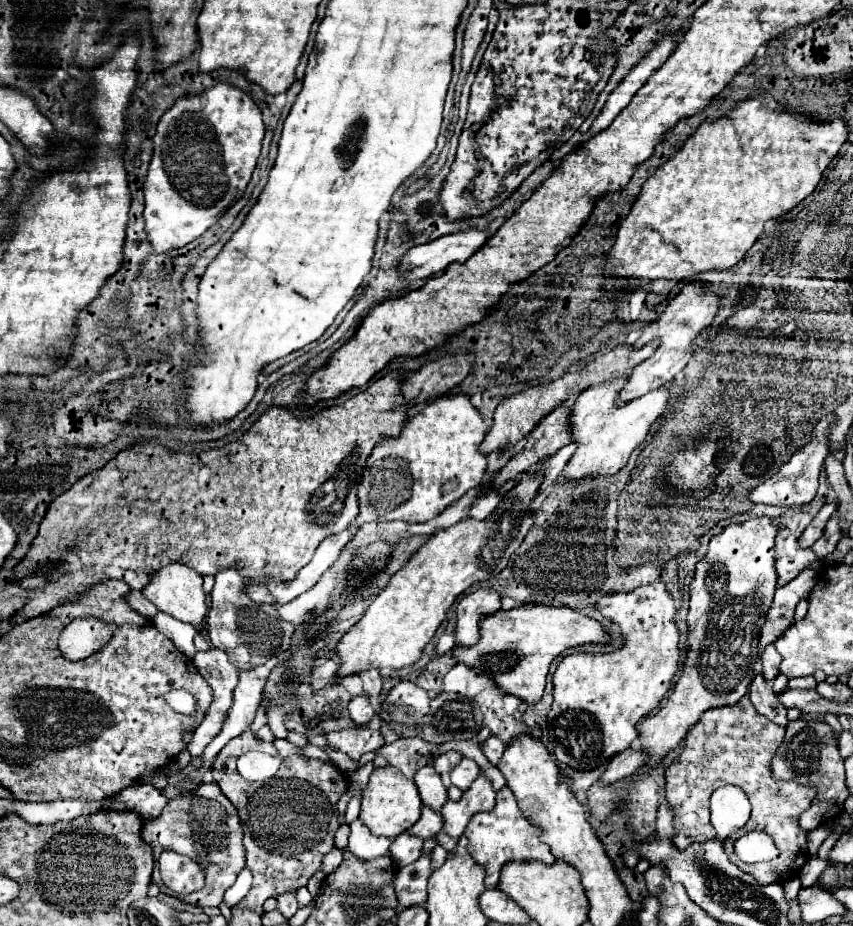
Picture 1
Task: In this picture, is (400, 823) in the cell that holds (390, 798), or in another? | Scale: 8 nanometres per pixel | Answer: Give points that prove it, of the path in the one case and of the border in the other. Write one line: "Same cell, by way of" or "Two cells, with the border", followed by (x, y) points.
Same cell, by way of (396, 799)

